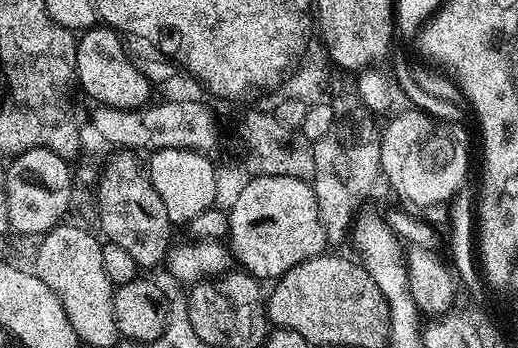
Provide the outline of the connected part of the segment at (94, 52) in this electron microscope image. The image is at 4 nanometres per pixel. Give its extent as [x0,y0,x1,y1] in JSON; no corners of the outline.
[76,25,151,107]

